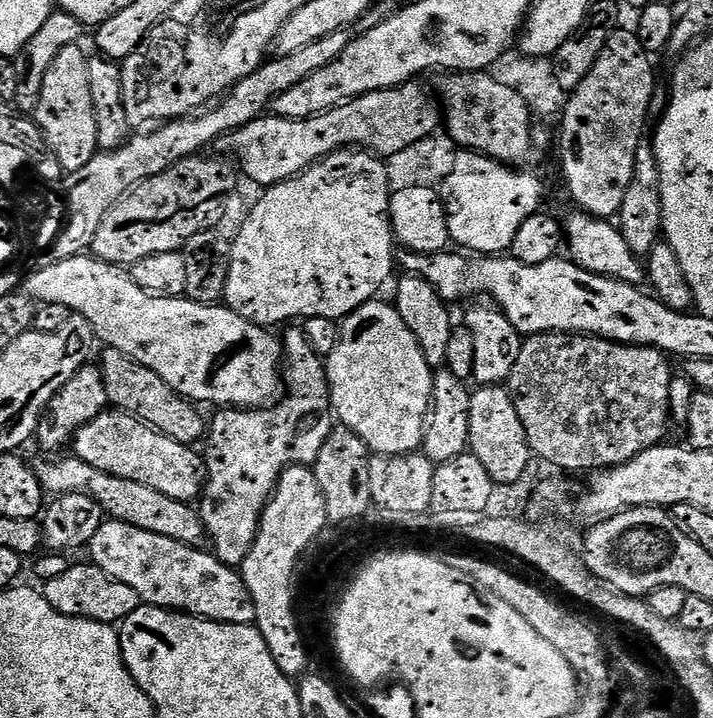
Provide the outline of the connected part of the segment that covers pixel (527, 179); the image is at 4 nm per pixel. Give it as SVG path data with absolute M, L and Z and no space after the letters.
M457 151L453 170L438 188L446 201L449 241L472 254L507 253L522 222L541 211L544 184L528 171L532 170L517 170L480 152Z

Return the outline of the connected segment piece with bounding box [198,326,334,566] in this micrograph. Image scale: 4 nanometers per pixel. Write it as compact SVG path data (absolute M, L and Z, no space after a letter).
M292 326L285 336L282 336L282 360L286 365L286 395L275 406L267 408L222 408L215 414L216 417L211 417L210 431L206 436L206 445L208 444L208 452L206 451L206 476L204 482L204 490L198 501L198 511L202 522L204 523L205 533L210 537L211 547L214 549L214 554L221 562L229 566L239 566L243 564L246 554L250 554L250 546L254 546L256 535L260 529L260 519L264 513L264 507L267 506L269 500L272 499L272 494L276 490L276 484L280 481L280 474L286 468L293 466L312 466L315 465L318 458L318 450L322 450L322 442L326 442L326 438L331 434L334 427L334 413L332 410L332 398L328 395L328 374L326 371L325 361L316 353L310 346L310 342L304 337L304 329L300 326Z

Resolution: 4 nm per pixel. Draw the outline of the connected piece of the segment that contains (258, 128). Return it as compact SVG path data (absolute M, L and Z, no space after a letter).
M409 82L399 88L367 92L328 112L301 120L265 114L223 137L222 144L233 152L231 155L239 171L243 175L245 172L259 186L281 184L299 176L341 148L355 146L381 158L389 158L428 136L437 135L436 123L441 123L441 113L434 100L432 105L427 90L418 85Z

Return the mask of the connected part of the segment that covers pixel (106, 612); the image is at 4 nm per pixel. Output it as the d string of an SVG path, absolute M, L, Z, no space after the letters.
M85 562L85 564L73 563L66 574L58 574L58 578L50 578L43 581L42 591L46 602L58 610L58 614L67 616L81 616L94 622L102 622L113 626L119 625L121 620L134 614L134 610L142 607L142 601L138 590L126 586L126 582L118 582L106 574L97 564Z

